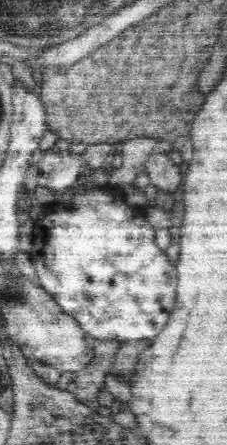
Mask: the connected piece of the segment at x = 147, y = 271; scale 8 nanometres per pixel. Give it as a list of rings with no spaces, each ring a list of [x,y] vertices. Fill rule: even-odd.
[[[82,186],[70,199],[54,202],[51,211],[34,224],[32,261],[36,265],[37,282],[52,295],[88,335],[95,339],[151,341],[170,319],[176,307],[178,273],[164,250],[155,243],[155,229],[142,213],[130,207],[100,186]]]

